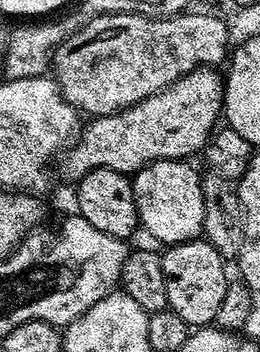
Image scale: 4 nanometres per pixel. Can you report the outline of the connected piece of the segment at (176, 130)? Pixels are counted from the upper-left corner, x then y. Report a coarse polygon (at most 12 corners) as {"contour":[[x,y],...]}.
{"contour":[[200,67],[85,122],[63,156],[78,181],[203,152],[224,79]]}

